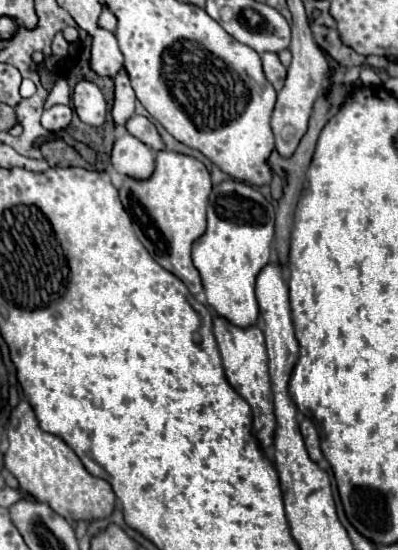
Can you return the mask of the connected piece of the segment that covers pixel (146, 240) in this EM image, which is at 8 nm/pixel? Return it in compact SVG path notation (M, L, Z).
M156 151L156 167L148 179L126 177L120 191L120 201L132 219L132 227L140 243L156 263L174 273L190 293L202 291L198 269L192 265L190 247L202 231L206 231L206 213L212 181L210 173L196 157L176 151Z

